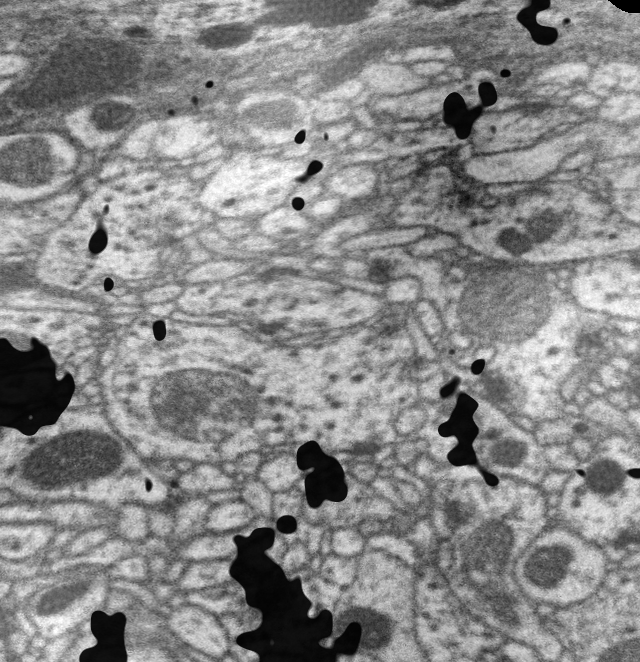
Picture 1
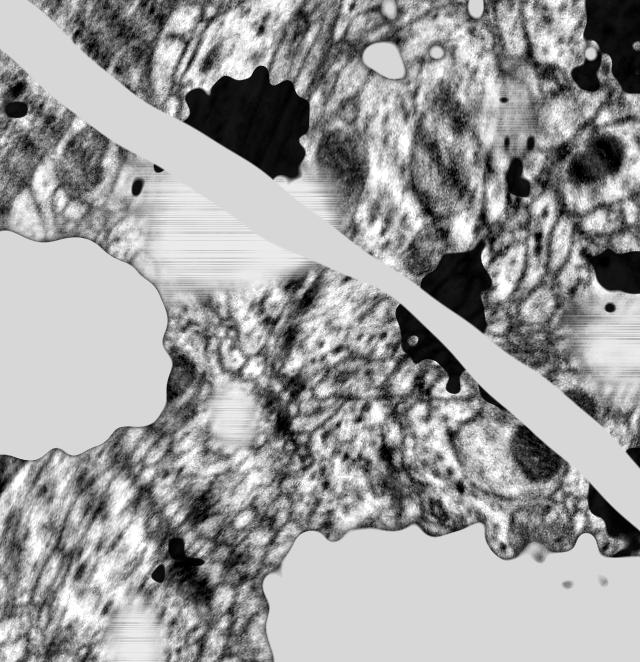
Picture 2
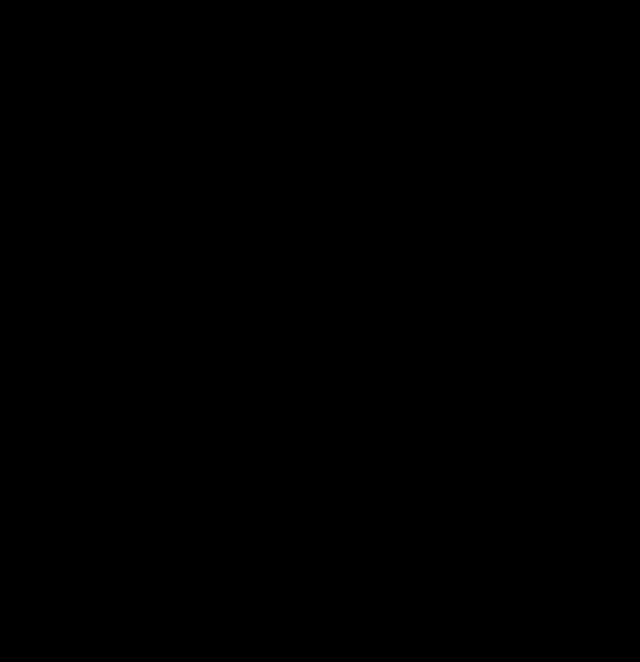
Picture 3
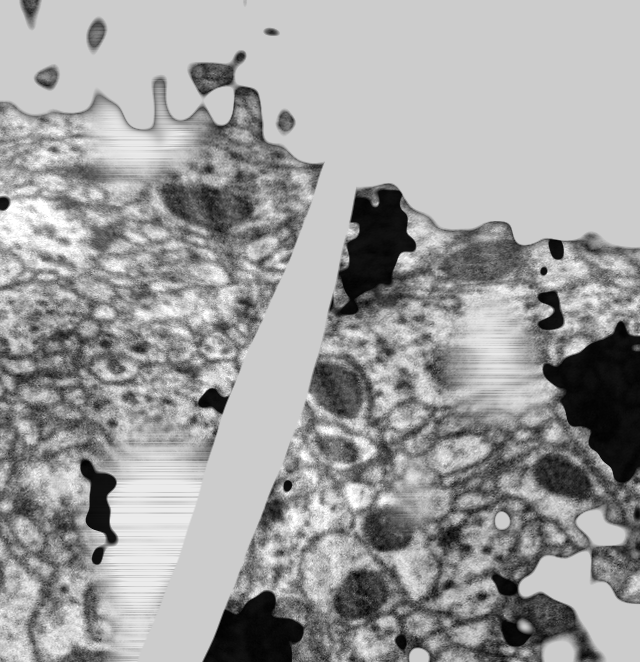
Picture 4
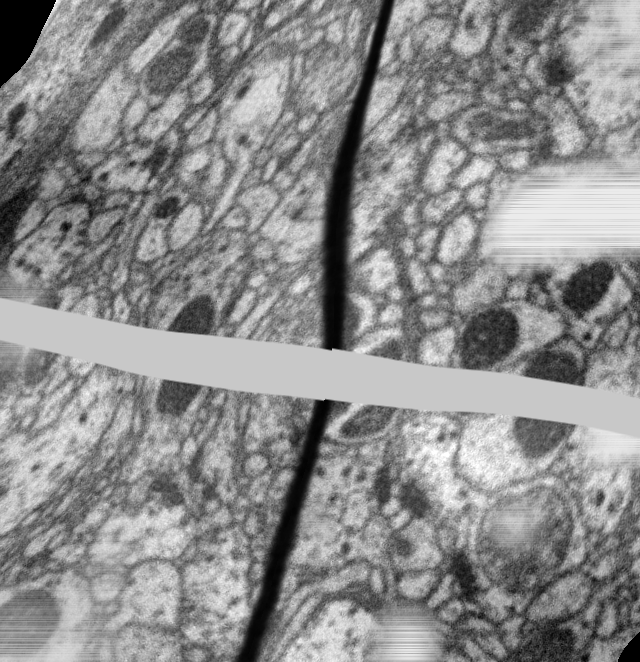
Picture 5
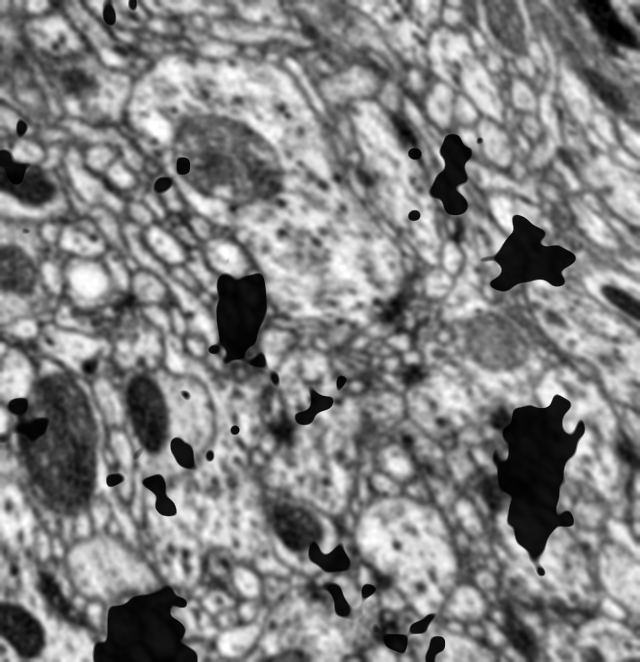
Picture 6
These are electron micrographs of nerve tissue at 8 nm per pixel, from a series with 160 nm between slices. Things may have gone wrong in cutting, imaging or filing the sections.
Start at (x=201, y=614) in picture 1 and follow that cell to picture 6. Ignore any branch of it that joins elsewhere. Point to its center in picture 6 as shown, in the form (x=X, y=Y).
(x=52, y=280)

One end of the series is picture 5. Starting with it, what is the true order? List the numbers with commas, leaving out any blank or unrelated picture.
5, 4, 2, 6, 1

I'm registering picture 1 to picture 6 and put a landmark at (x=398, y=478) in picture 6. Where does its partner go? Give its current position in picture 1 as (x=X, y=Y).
(x=577, y=464)

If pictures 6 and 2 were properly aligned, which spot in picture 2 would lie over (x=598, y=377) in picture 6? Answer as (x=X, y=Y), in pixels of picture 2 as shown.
(x=74, y=529)

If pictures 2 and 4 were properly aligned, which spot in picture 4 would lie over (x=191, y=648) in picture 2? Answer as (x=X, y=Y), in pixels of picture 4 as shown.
(x=10, y=348)

